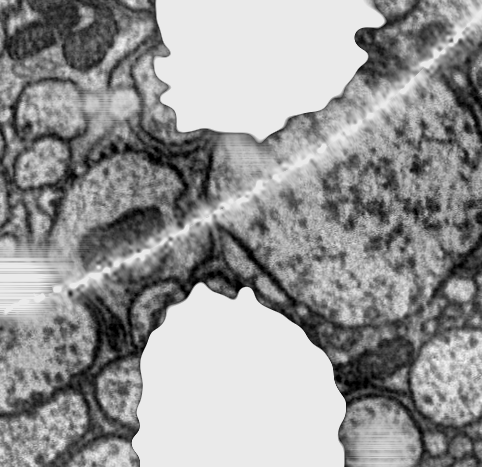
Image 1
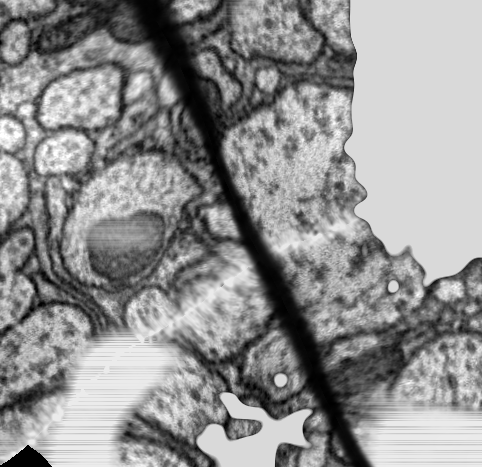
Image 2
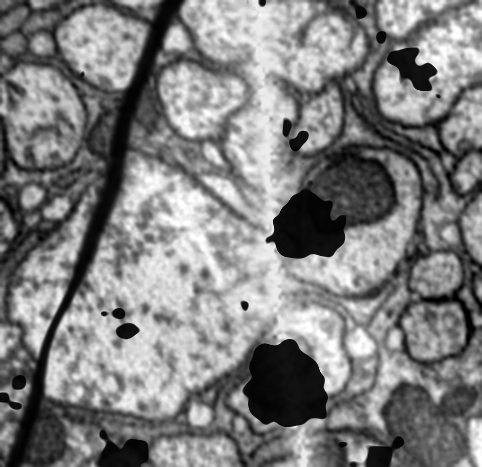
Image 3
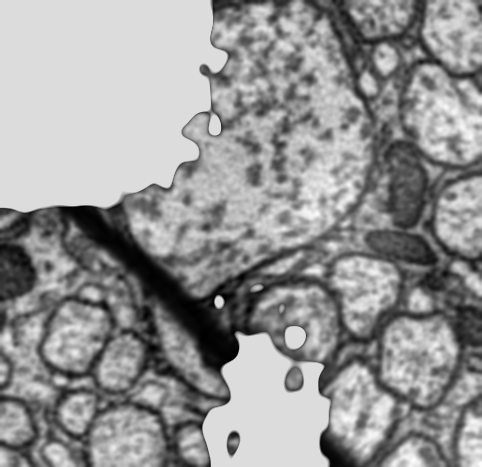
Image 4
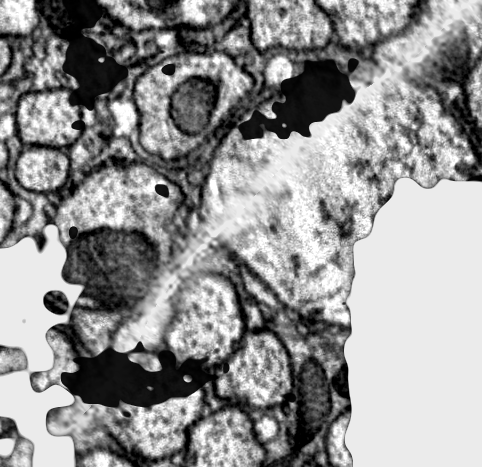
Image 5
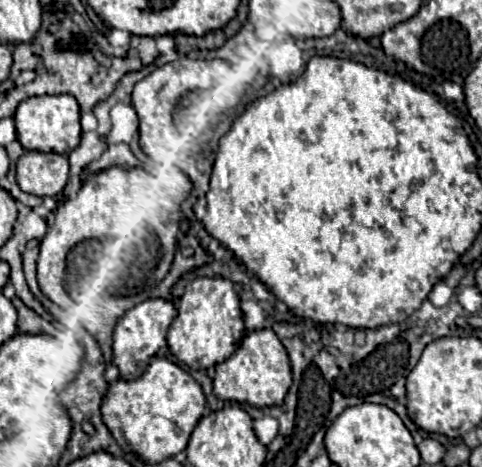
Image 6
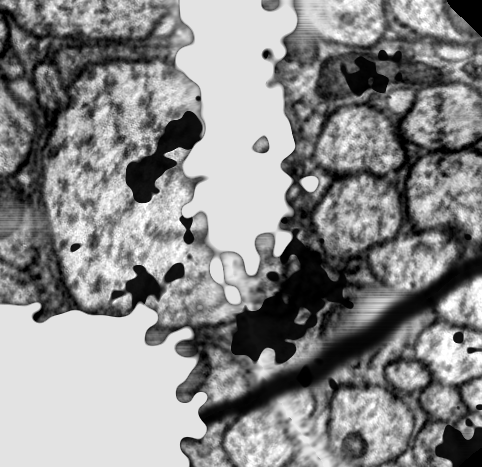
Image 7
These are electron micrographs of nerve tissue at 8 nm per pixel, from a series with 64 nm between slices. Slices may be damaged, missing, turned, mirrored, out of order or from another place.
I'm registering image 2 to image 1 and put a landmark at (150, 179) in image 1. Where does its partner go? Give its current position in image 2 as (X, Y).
(167, 181)

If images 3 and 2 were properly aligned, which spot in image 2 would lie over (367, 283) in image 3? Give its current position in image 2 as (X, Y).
(134, 162)

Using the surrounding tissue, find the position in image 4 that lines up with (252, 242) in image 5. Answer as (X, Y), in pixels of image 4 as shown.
(244, 254)

